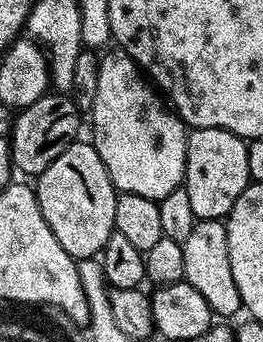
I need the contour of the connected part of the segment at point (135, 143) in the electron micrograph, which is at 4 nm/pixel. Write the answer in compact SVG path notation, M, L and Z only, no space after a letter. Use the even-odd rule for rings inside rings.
M108 49L99 60L98 93L94 93L90 108L90 142L98 149L117 192L159 201L184 182L188 148L185 124L169 110L157 88L126 52Z

